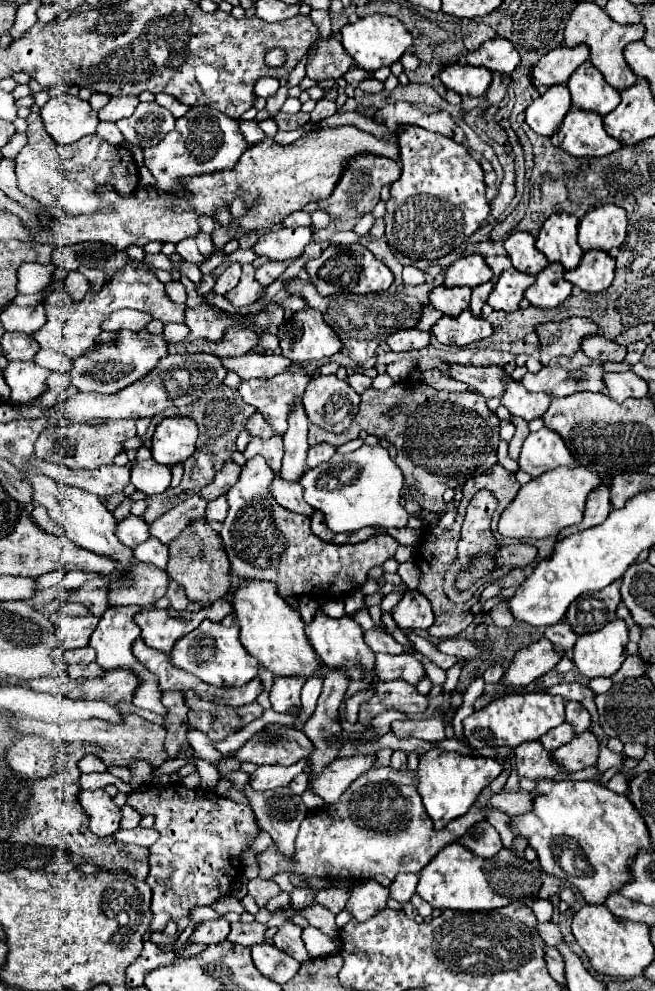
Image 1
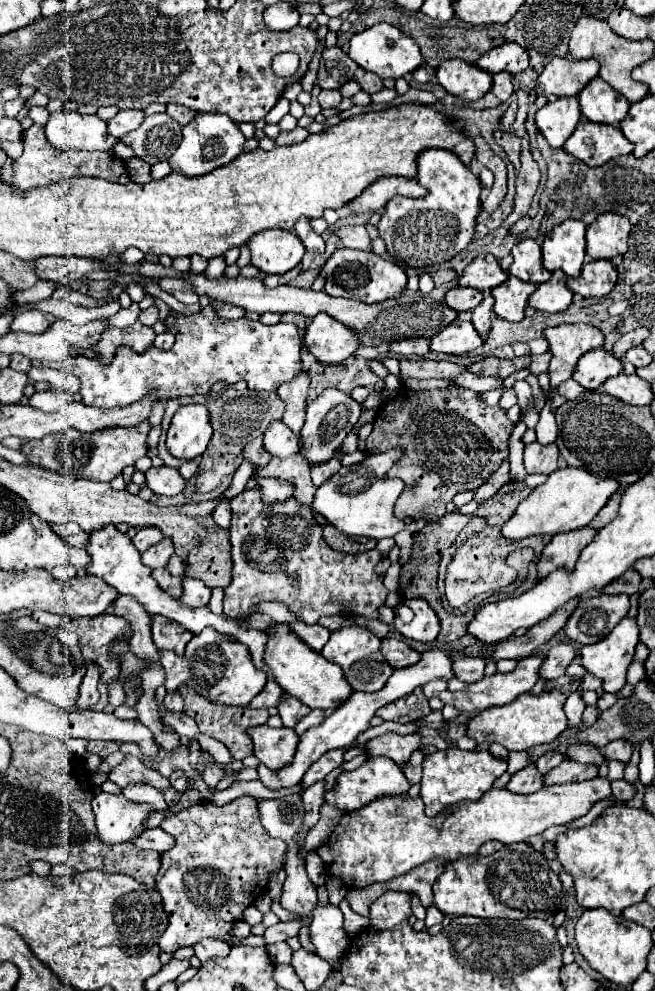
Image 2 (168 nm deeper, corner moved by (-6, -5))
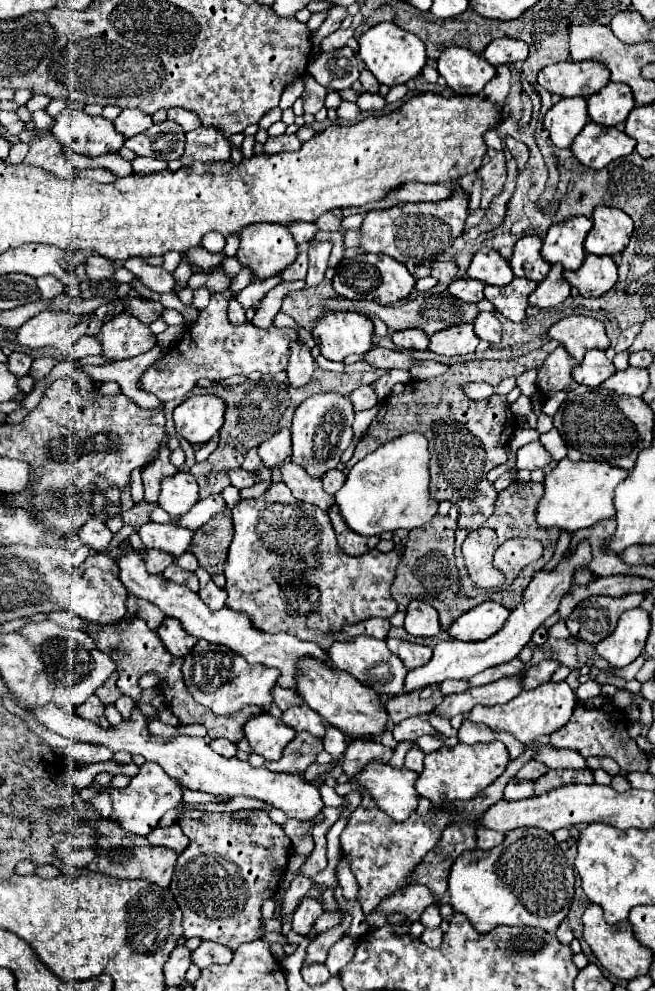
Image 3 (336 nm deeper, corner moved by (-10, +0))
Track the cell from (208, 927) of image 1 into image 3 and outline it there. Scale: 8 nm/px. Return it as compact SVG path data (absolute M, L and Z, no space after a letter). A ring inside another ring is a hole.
M202 941L196 951L192 951L192 963L196 963L200 969L212 965L212 963L230 963L232 961L232 951L220 943L214 941Z

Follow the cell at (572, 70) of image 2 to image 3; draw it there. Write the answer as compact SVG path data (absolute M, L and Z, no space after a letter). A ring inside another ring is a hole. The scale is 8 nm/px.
M562 61L538 73L538 85L560 97L590 97L610 81L610 73L598 61Z

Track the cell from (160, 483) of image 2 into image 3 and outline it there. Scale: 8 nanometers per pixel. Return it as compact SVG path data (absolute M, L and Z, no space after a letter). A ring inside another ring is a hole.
M178 471L176 475L162 479L162 491L158 503L172 517L188 513L196 501L198 501L198 483L190 473Z

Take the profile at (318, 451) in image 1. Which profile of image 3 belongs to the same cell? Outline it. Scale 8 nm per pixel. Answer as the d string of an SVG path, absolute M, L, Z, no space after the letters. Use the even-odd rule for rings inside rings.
M332 469L332 471L324 473L324 477L320 477L320 481L322 481L322 487L326 489L326 493L334 495L336 489L340 489L340 485L344 483L344 477L346 475L340 469Z

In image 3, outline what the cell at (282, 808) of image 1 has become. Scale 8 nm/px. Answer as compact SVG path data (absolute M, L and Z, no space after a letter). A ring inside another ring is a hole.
M302 897L300 905L294 911L294 919L292 919L292 929L298 935L306 935L312 929L312 921L322 913L322 907L318 903L318 899L314 897Z

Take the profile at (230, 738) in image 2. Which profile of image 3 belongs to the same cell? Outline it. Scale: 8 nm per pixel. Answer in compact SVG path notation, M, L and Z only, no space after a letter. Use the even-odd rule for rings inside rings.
M134 617L134 619L128 619L128 621L122 619L122 621L112 623L112 625L86 625L86 633L96 641L98 649L108 653L112 657L112 661L116 663L116 671L118 671L116 685L118 685L122 695L128 695L134 701L138 701L140 695L142 695L142 689L138 685L140 677L146 675L148 671L156 671L160 675L160 679L162 679L160 681L160 691L166 697L166 707L182 721L182 725L202 723L208 729L208 735L212 739L224 737L224 739L228 739L228 741L232 741L236 745L238 741L244 739L246 721L262 711L260 707L244 707L238 713L232 713L228 717L220 717L220 715L214 715L210 709L206 709L204 705L196 703L194 697L188 693L188 689L184 685L184 679L182 679L182 659L172 657L164 649L160 637L156 637L156 631L150 631L140 617Z

